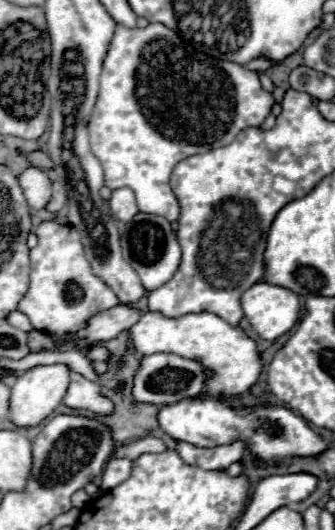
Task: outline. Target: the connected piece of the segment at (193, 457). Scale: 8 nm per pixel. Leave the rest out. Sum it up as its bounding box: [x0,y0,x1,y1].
[176,441,244,471]

